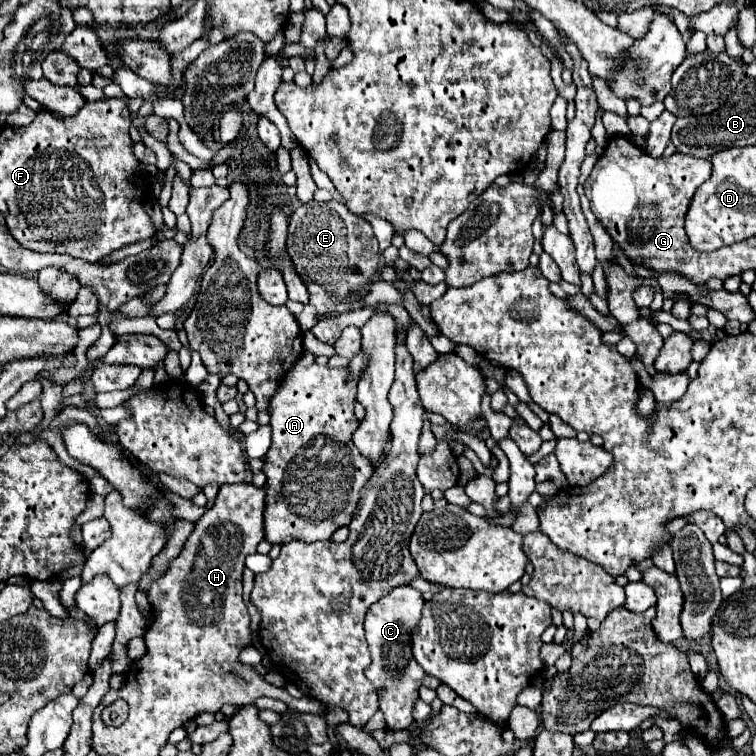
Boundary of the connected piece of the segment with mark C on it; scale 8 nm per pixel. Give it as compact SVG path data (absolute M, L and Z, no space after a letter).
M403 585L373 603L365 615L365 635L373 659L371 665L365 669L365 675L379 695L379 711L385 715L387 729L391 731L399 731L415 723L413 705L419 699L419 687L423 685L425 671L413 659L411 633L413 627L417 627L419 623L423 605L425 599L421 591L413 589L411 585Z

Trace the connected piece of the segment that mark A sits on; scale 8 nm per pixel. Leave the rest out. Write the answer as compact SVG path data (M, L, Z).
M313 363L311 367L293 365L281 381L275 397L269 403L273 441L265 455L263 471L267 475L267 497L265 497L265 539L271 545L285 545L293 539L315 543L327 541L331 535L347 525L357 509L359 491L373 475L369 461L353 447L351 433L359 427L353 415L357 385L349 381L347 369L331 369Z

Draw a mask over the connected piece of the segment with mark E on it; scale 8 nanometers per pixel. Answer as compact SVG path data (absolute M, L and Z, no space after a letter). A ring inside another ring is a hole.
M311 201L291 215L287 253L307 285L309 305L315 307L317 319L327 317L329 309L341 305L351 293L361 291L379 271L379 245L369 221L349 213L345 205L337 201Z

